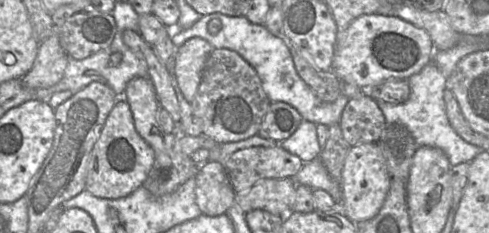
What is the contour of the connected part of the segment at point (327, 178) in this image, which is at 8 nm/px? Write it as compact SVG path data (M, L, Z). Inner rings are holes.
M319 156L303 166L293 177L296 185L305 185L314 189L326 191L335 201L336 206L342 206L342 191L339 182L335 181L319 159Z

